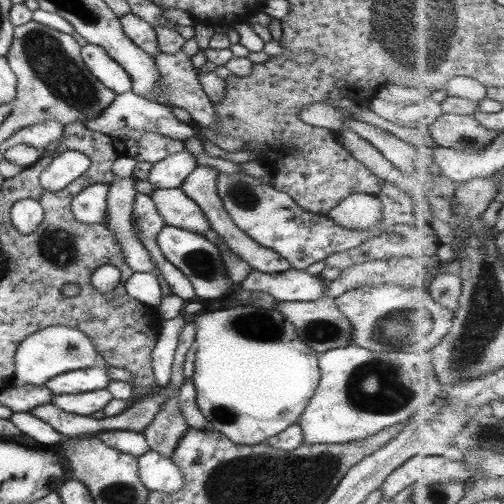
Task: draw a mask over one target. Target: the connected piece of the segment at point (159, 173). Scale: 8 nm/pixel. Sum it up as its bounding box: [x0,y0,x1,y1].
[147,149,197,190]

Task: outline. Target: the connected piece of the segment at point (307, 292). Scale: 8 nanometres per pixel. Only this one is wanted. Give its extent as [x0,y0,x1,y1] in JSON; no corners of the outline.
[239,268,326,302]

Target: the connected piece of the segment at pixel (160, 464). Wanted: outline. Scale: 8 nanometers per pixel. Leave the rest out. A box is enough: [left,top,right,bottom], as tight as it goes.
[137,451,183,493]

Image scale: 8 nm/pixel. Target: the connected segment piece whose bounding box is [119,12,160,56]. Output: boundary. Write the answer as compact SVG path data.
M130 12L123 14L119 18L119 23L121 23L121 29L123 29L127 39L142 52L151 56L155 56L160 52L153 27L149 23Z

